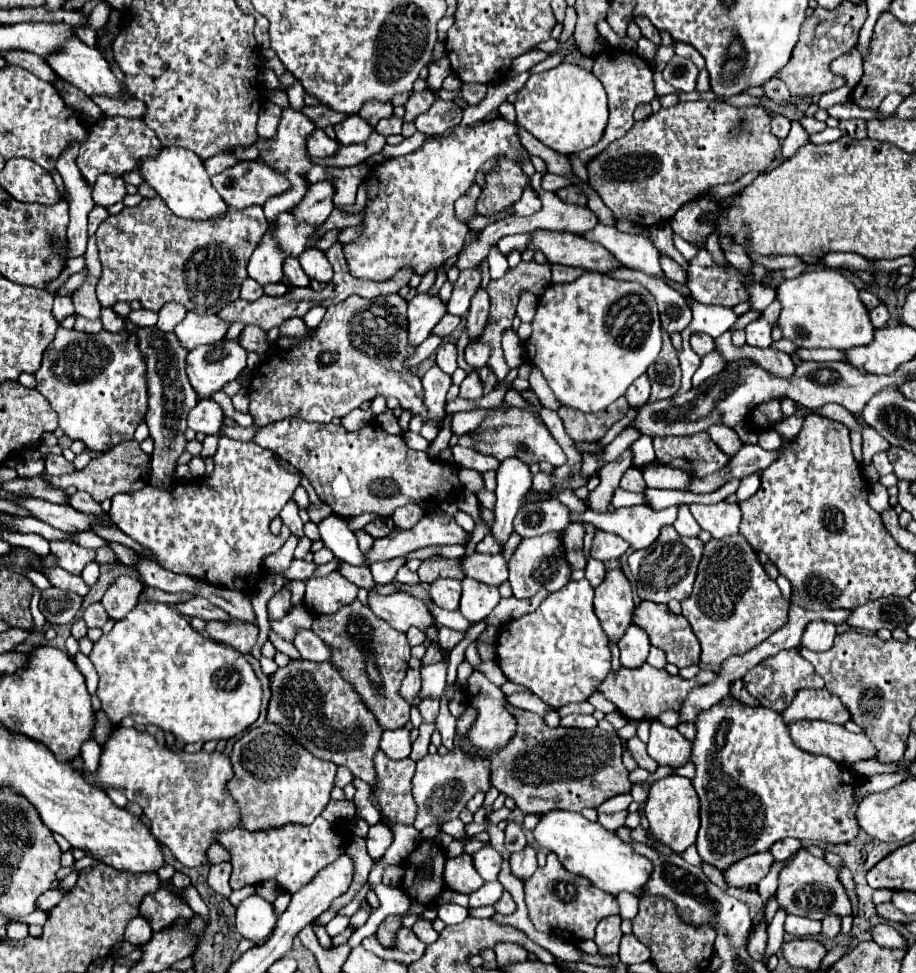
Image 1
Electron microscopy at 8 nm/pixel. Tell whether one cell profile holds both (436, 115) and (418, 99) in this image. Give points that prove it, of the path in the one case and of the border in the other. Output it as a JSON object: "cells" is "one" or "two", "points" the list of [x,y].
{"cells":"two","points":[[414,123],[417,116],[431,108],[436,100]]}

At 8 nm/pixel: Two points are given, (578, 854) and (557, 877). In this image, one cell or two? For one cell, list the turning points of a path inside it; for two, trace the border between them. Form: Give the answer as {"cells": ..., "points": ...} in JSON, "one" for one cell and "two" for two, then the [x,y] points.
{"cells":"two","points":[[547,852],[555,853],[559,857],[564,869],[577,876],[587,878],[599,890],[611,894],[612,897],[616,897]]}

